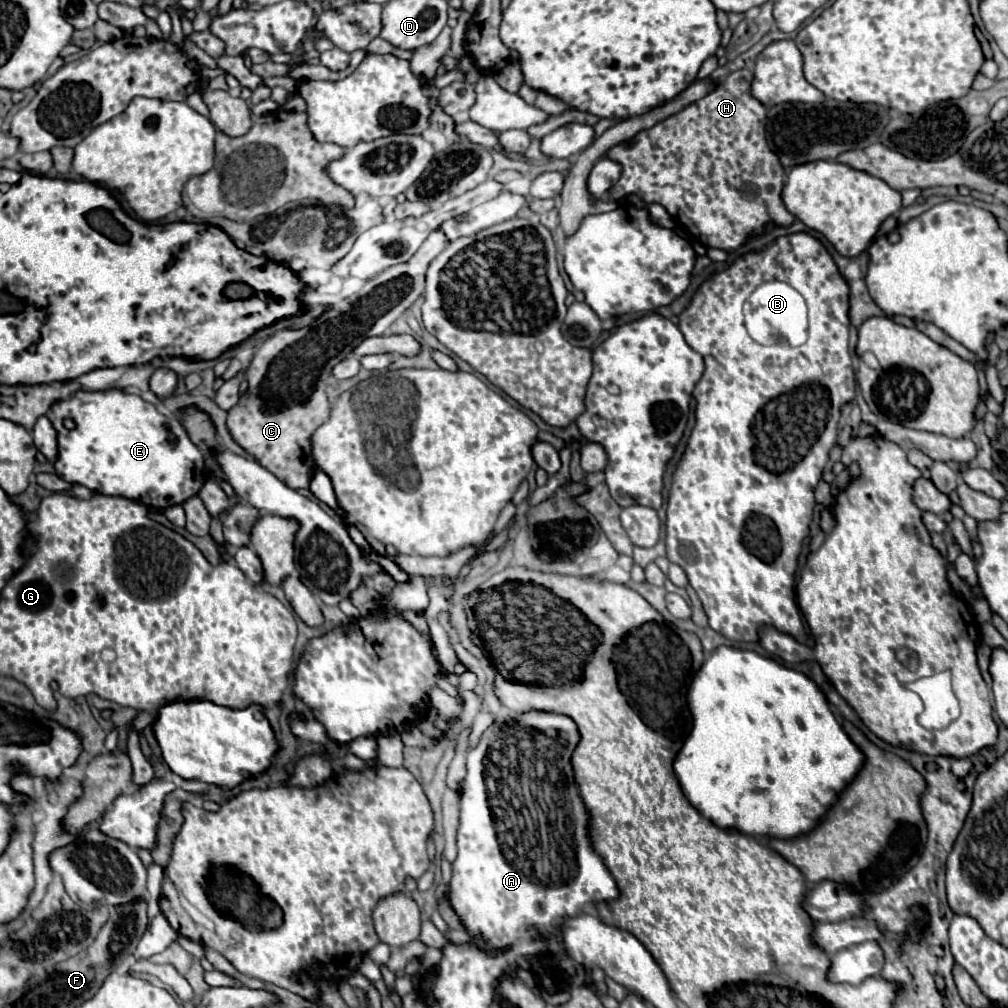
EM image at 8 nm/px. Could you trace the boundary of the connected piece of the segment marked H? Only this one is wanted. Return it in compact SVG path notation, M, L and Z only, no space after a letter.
M750 69L734 71L704 99L694 101L680 113L640 131L632 139L632 147L626 143L612 147L606 155L622 165L622 177L608 191L610 201L624 195L638 195L644 203L660 203L670 217L684 225L702 245L722 251L738 251L750 237L762 235L766 223L790 227L794 215L784 207L780 195L786 173L780 159L776 159L776 153L770 151L766 143L766 107L752 97L752 79L754 73Z

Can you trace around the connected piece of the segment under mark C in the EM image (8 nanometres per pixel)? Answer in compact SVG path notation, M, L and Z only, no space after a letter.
M440 229L432 231L408 263L398 263L376 273L360 293L332 305L312 327L278 331L258 347L254 363L246 369L248 389L242 393L238 405L228 411L226 425L232 439L288 487L308 489L316 469L310 437L330 417L326 395L316 399L316 391L322 389L336 363L346 359L364 339L384 335L424 293L424 271L446 243Z

